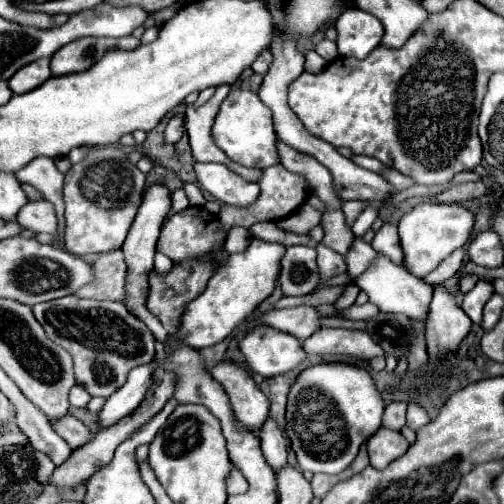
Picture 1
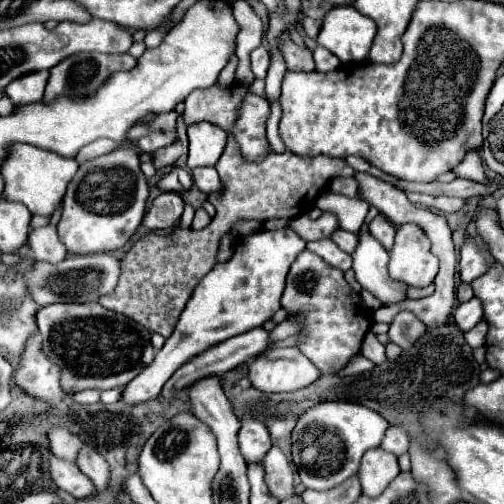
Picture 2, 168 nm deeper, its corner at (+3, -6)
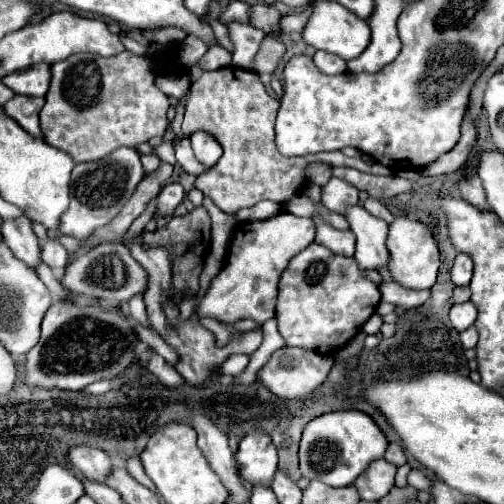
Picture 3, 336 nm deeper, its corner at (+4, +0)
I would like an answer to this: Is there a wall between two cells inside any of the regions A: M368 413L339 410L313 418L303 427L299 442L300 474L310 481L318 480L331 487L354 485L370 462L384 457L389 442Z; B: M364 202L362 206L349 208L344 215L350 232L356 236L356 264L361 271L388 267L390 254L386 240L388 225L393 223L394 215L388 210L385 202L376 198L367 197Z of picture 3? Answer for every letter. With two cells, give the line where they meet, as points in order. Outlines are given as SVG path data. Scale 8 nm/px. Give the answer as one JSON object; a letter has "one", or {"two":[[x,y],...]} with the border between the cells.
{"A":"one","B":{"two":[[362,205],[366,211],[379,217],[387,225]]}}

